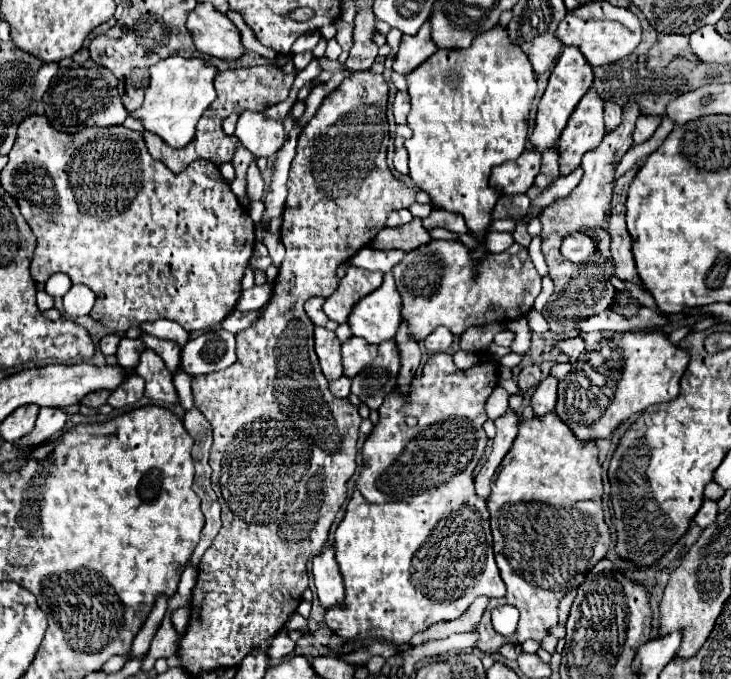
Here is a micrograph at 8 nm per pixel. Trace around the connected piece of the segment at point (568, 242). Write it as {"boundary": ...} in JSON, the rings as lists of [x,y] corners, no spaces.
{"boundary":[[[579,232],[565,236],[565,240],[561,244],[561,254],[567,260],[571,260],[573,264],[587,262],[595,252],[597,252],[597,248],[595,248],[593,240],[585,234],[579,234]]]}

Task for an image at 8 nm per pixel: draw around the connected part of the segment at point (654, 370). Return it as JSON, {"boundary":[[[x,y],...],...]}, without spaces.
{"boundary":[[[661,330],[641,332],[587,332],[581,334],[585,350],[571,364],[571,372],[559,380],[557,416],[579,440],[607,438],[623,420],[653,404],[677,398],[679,380],[689,364],[689,352],[679,348]]]}

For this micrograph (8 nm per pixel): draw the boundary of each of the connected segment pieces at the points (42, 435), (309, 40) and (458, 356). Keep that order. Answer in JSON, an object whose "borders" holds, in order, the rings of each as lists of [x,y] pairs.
{"borders":[[[[41,408],[33,432],[29,432],[29,436],[23,436],[19,440],[19,444],[35,444],[37,446],[43,440],[49,440],[57,432],[61,432],[65,422],[67,422],[67,414],[63,410],[59,410],[59,408]]],[[[315,30],[315,32],[307,32],[305,36],[301,36],[301,38],[293,44],[291,52],[293,52],[293,54],[299,54],[299,52],[305,52],[305,50],[313,50],[313,48],[317,46],[319,38],[321,38],[321,34],[319,34],[317,30]]],[[[459,350],[459,352],[453,354],[453,362],[455,362],[455,366],[457,366],[459,370],[467,370],[467,368],[471,368],[473,364],[479,362],[479,356],[477,356],[475,352],[463,352],[463,350]]]]}

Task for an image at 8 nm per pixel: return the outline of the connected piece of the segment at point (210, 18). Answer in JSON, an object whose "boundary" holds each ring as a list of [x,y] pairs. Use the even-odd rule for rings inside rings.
{"boundary":[[[201,2],[187,14],[187,30],[199,52],[217,58],[237,60],[243,54],[237,26],[209,2]]]}

